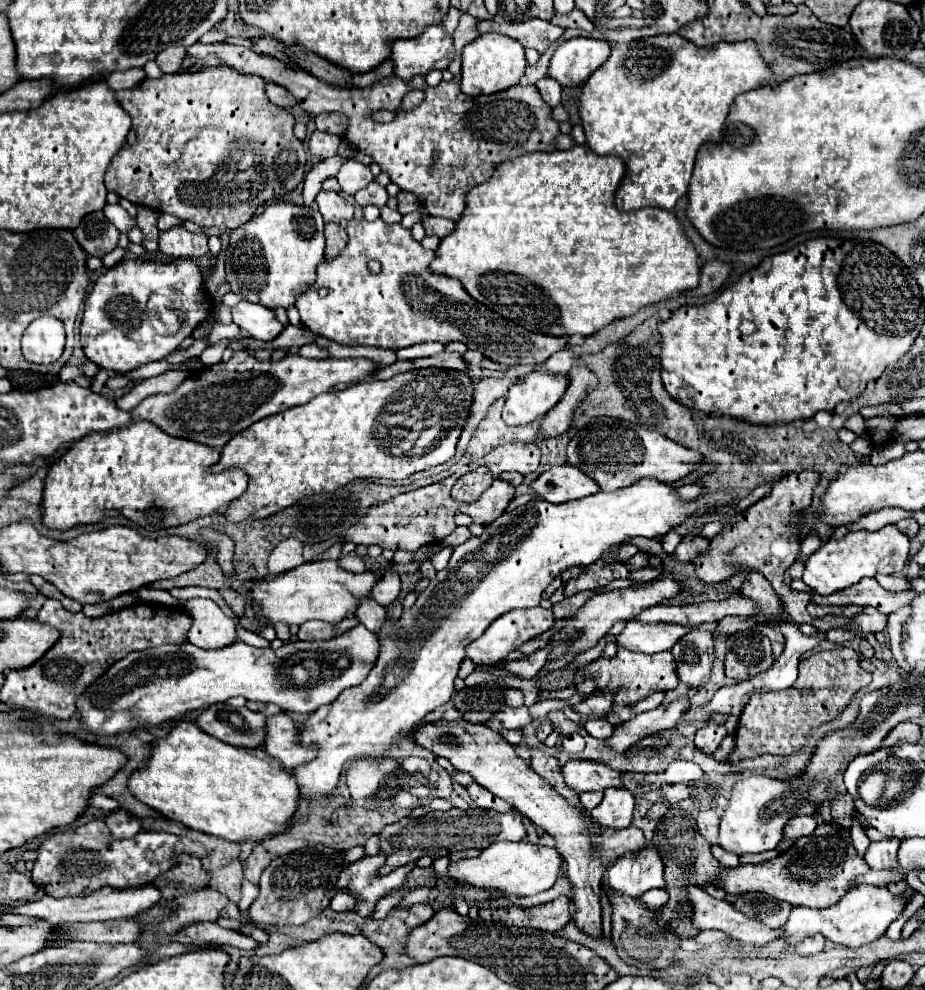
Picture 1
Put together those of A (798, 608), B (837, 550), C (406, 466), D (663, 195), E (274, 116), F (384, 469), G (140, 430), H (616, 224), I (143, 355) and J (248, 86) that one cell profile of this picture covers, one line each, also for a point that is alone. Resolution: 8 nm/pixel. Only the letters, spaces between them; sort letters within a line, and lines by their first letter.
A
B
C F
D
E J
G
H
I

